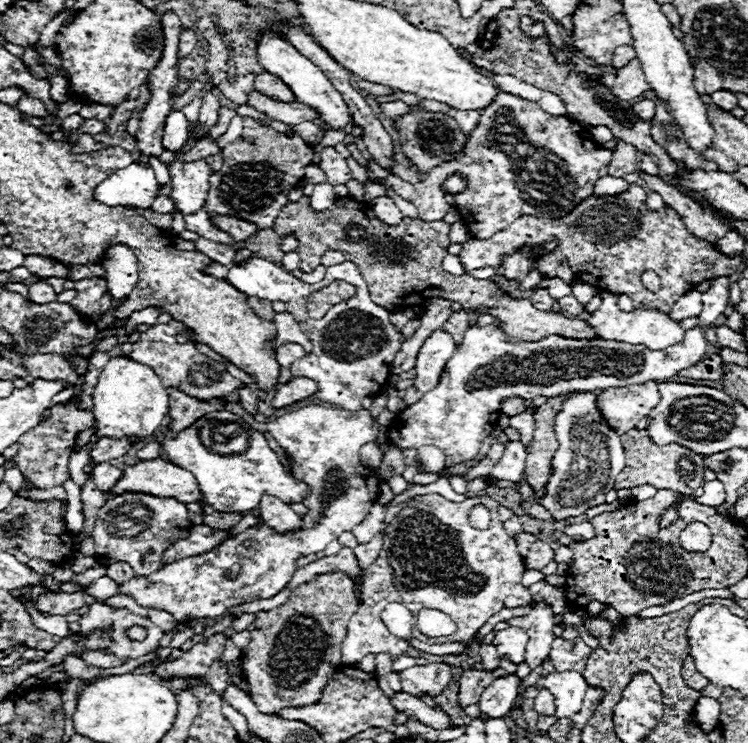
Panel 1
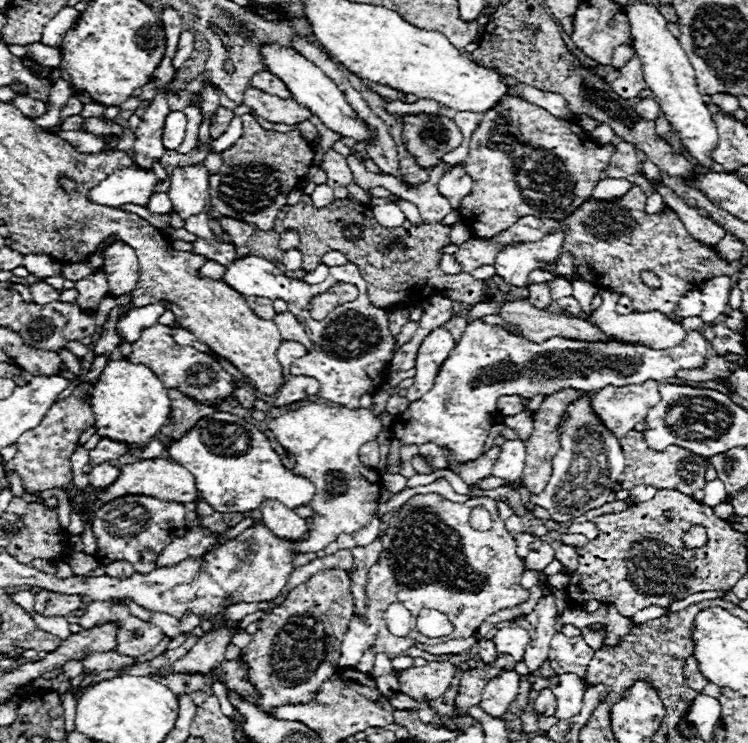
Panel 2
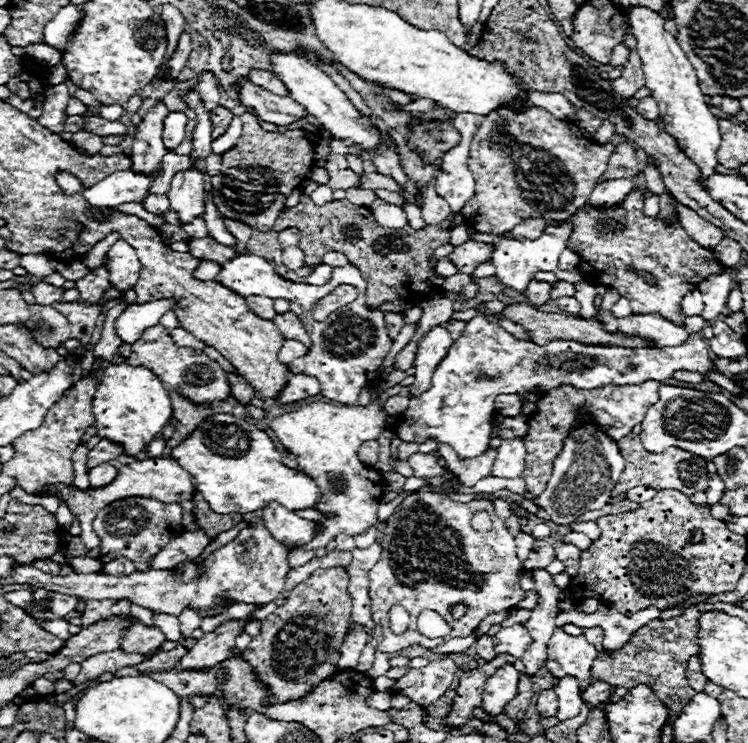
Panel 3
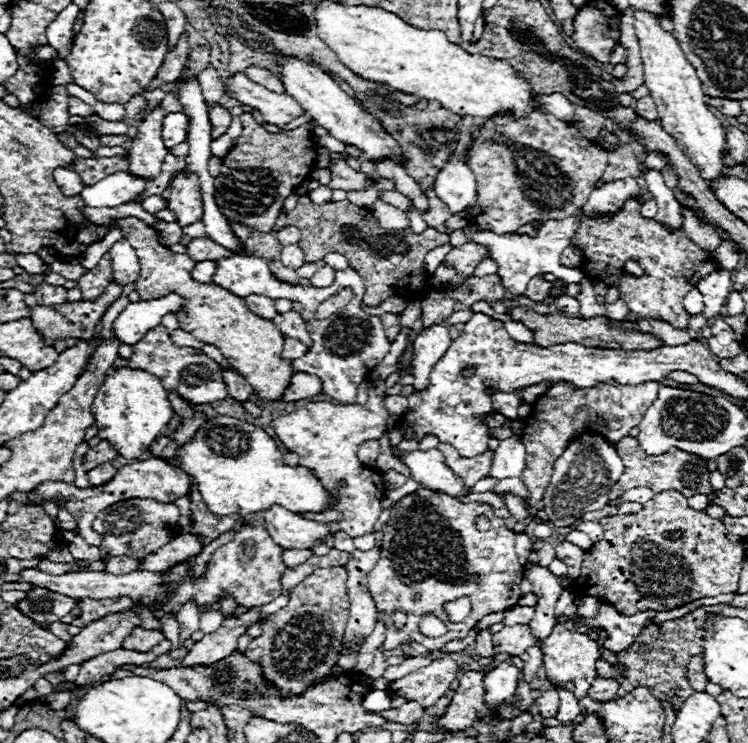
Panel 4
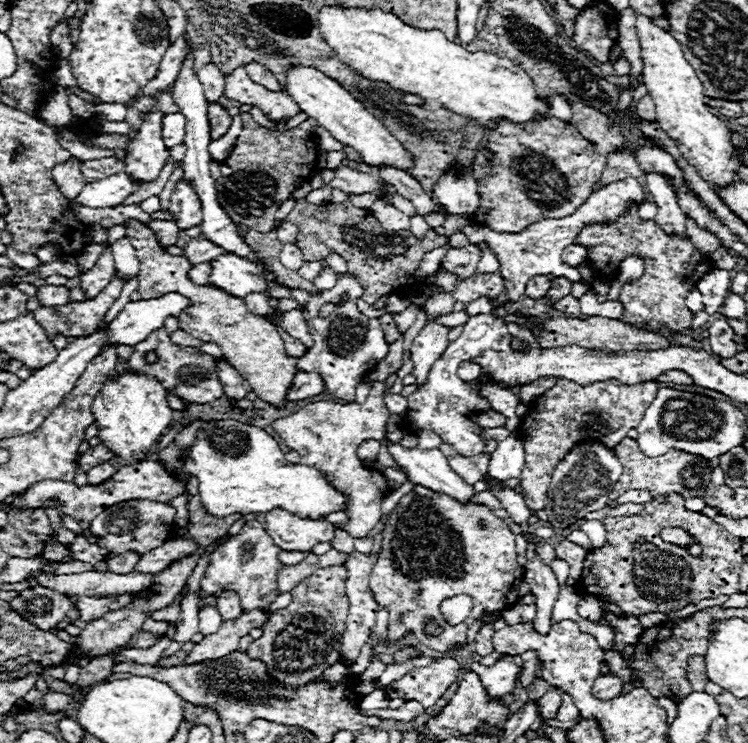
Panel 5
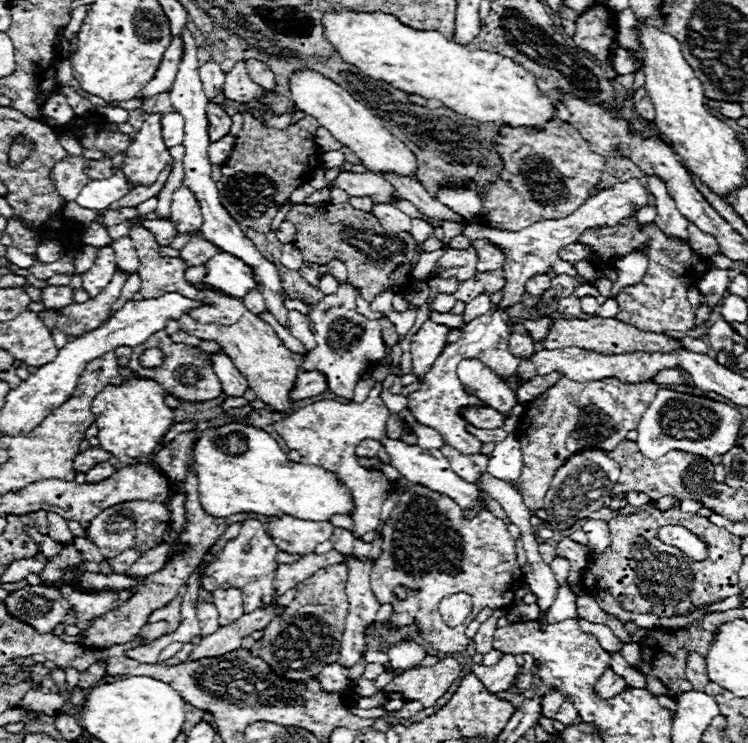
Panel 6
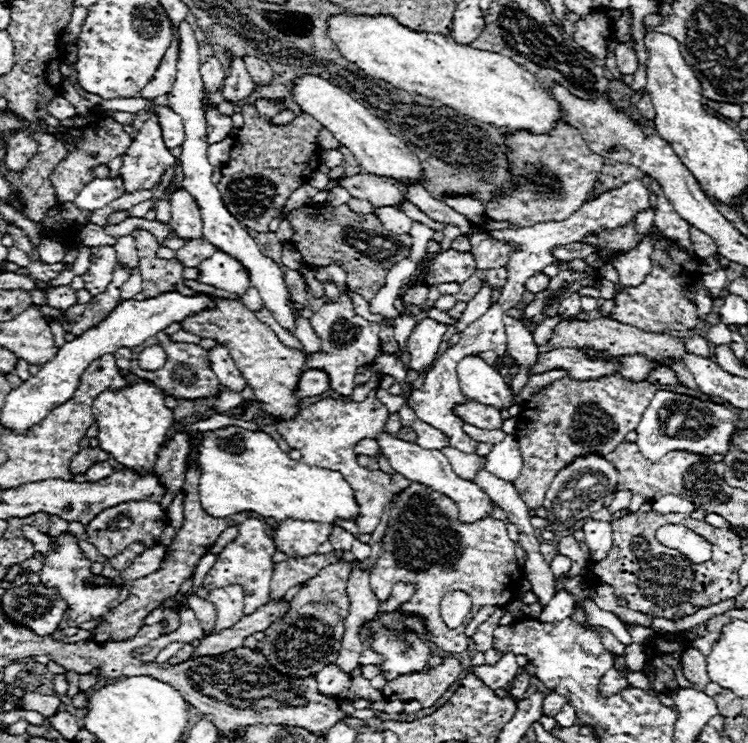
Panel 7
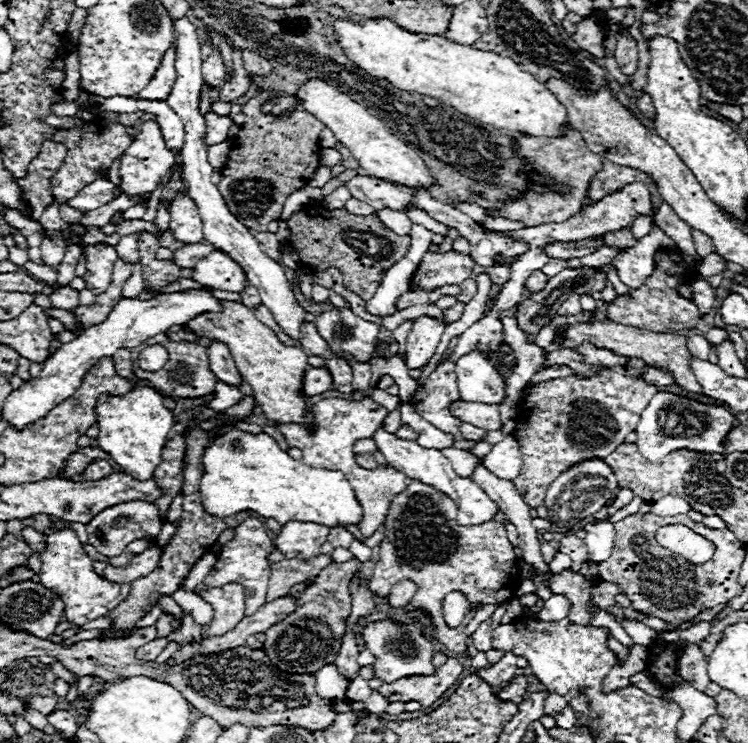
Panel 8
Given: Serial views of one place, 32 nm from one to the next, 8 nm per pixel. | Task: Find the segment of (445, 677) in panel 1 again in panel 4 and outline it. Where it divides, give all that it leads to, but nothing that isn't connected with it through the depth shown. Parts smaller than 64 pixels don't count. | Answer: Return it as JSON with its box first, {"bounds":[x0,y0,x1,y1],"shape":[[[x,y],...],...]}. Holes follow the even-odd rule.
{"bounds":[388,658,460,708],"shape":[[[452,658],[434,660],[426,668],[418,668],[404,678],[388,686],[388,696],[402,696],[406,700],[416,700],[424,708],[434,706],[438,698],[444,696],[448,686],[456,680],[460,666]]]}

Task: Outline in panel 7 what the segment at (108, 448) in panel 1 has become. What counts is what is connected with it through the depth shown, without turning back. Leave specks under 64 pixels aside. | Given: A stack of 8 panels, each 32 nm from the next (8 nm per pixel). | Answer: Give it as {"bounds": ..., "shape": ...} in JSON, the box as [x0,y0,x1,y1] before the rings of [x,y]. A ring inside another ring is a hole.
{"bounds":[70,448,110,474],"shape":[[[84,448],[78,454],[72,456],[70,460],[70,472],[74,474],[84,474],[86,468],[90,468],[90,464],[98,462],[98,460],[108,460],[110,454],[102,452],[102,448]]]}

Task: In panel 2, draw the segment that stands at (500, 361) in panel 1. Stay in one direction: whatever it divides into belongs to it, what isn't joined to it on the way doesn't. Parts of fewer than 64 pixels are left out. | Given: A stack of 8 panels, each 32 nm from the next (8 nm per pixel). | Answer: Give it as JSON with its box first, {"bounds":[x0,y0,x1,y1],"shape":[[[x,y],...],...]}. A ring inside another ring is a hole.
{"bounds":[390,276,732,460],"shape":[[[714,276],[710,280],[702,282],[702,302],[704,302],[704,310],[700,314],[700,318],[710,324],[714,322],[718,316],[722,316],[728,308],[728,294],[732,290],[732,280],[730,276]],[[476,318],[466,326],[462,338],[454,344],[450,356],[440,366],[432,390],[428,390],[422,398],[410,402],[406,412],[402,412],[402,416],[392,420],[390,432],[392,438],[398,438],[402,444],[420,446],[426,442],[434,442],[438,446],[448,446],[456,454],[456,460],[474,460],[482,454],[488,432],[498,416],[496,414],[498,396],[518,394],[522,398],[532,398],[538,394],[548,396],[550,392],[556,392],[560,388],[576,388],[576,390],[590,392],[610,384],[642,384],[646,380],[664,382],[666,378],[672,378],[678,370],[704,368],[706,356],[708,356],[708,340],[700,332],[688,332],[682,344],[664,350],[652,350],[646,346],[632,346],[632,344],[586,344],[586,342],[562,340],[562,338],[546,340],[544,344],[534,344],[524,338],[508,334],[500,326],[492,326],[486,324],[482,318]]]}

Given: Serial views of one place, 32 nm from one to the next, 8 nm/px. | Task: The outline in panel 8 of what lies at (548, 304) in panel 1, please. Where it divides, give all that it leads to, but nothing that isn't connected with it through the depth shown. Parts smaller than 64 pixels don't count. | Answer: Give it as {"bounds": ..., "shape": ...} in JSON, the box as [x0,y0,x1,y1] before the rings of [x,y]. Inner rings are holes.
{"bounds":[526,270,548,292],"shape":[[[534,270],[532,276],[526,278],[526,290],[530,290],[530,292],[538,292],[540,288],[546,286],[546,280],[548,280],[548,276],[546,276],[542,270]]]}

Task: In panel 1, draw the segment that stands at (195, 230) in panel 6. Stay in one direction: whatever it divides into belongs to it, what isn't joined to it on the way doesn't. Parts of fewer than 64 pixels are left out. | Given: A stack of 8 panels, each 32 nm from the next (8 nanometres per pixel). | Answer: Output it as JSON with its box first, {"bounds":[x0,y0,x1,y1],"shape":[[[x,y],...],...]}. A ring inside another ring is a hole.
{"bounds":[170,160,212,216],"shape":[[[176,160],[170,166],[170,180],[172,180],[170,198],[174,202],[176,212],[180,212],[182,216],[188,216],[204,208],[210,176],[212,176],[212,170],[206,164],[206,160],[200,160],[200,162]]]}

